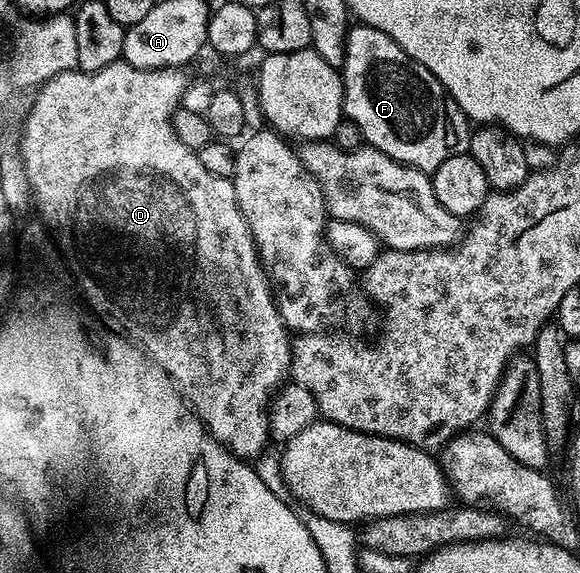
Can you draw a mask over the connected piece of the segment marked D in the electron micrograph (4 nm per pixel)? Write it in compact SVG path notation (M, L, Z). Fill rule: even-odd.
M117 61L106 65L102 69L97 71L82 71L71 70L58 73L53 79L46 81L39 87L38 94L31 100L31 107L28 111L28 115L25 116L22 122L22 146L24 156L28 159L36 157L36 161L40 165L56 165L56 179L50 183L50 192L47 193L42 203L42 215L41 218L46 224L49 232L56 231L54 234L55 242L58 244L59 250L68 258L68 263L72 266L72 271L76 274L76 279L80 282L80 287L84 290L83 298L86 300L87 306L91 308L93 312L107 325L111 331L115 331L117 335L121 335L128 342L133 343L138 350L143 351L152 362L164 370L164 374L168 375L172 379L173 383L180 390L180 396L184 399L192 409L193 415L197 415L201 422L204 423L204 430L216 440L222 447L228 448L233 455L239 457L244 461L252 461L257 457L263 456L266 448L269 446L268 439L270 440L270 428L268 426L268 408L272 402L273 395L276 394L278 388L289 378L292 370L292 353L293 344L288 343L288 331L284 328L284 319L280 316L280 311L276 308L276 299L272 296L273 288L270 283L252 283L252 249L248 247L248 234L252 232L250 225L244 215L216 215L216 191L212 191L212 176L214 173L209 173L205 167L202 166L199 154L186 153L185 147L182 145L182 141L176 139L176 133L174 131L174 125L172 124L172 115L175 111L182 106L184 101L184 91L188 88L189 80L184 79L185 72L183 70L174 67L159 67L158 69L138 69L130 66L129 63L123 61Z

